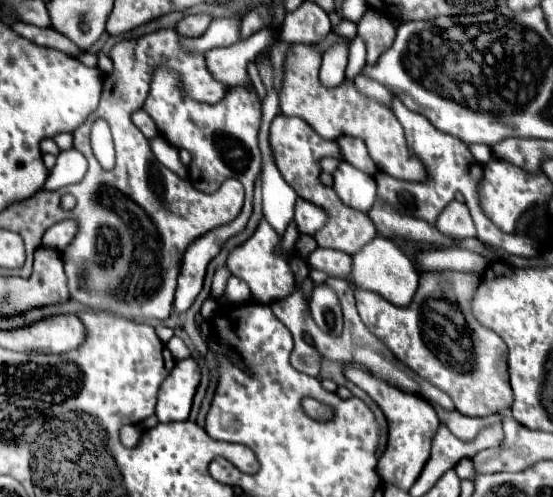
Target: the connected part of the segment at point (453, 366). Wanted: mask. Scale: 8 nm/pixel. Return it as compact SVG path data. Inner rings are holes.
M457 271L423 273L419 279L417 295L413 303L405 309L391 305L389 301L385 301L383 297L371 291L355 293L359 317L367 325L367 329L373 335L377 335L395 353L395 357L401 363L411 367L417 375L421 375L435 387L443 389L453 399L455 409L467 417L487 417L487 415L493 415L497 409L509 407L513 403L513 391L509 385L509 373L505 365L507 347L497 333L479 325L475 317L471 315L471 299L475 289L479 287L479 281L481 281L481 275L477 273L457 273Z

